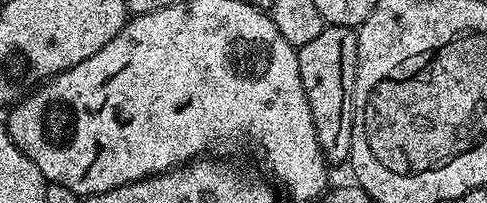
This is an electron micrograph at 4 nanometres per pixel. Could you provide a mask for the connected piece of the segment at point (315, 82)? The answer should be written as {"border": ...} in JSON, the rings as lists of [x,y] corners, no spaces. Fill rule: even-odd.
{"border":[[[336,26],[323,27],[312,42],[297,49],[300,66],[300,82],[304,86],[304,94],[308,98],[308,106],[312,110],[312,122],[316,126],[316,138],[320,142],[320,150],[331,165],[345,165],[350,158],[352,146],[352,126],[354,125],[354,83],[356,82],[356,66],[358,65],[358,33],[355,29]]]}

